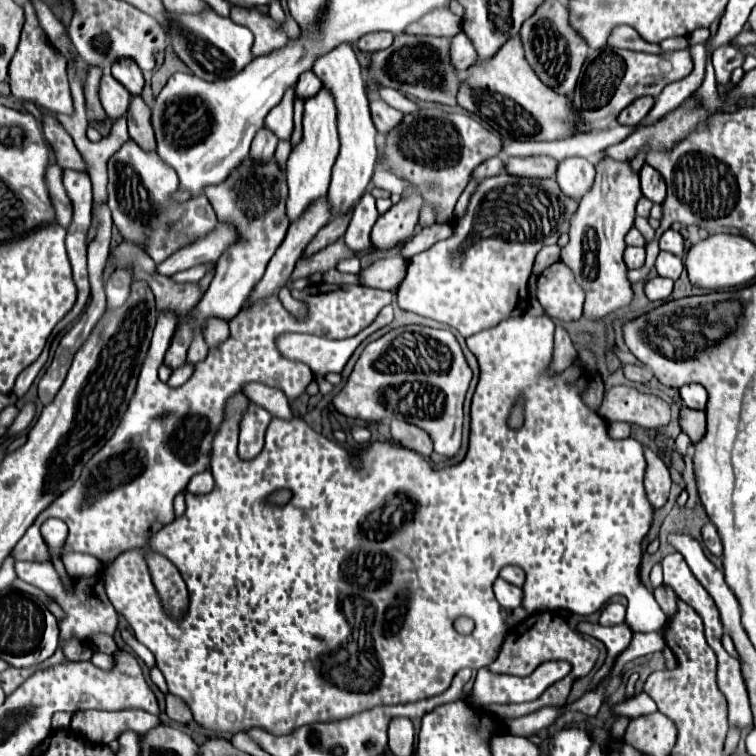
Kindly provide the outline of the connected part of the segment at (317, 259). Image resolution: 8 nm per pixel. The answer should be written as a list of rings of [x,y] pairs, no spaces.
[[[336,241],[332,245],[328,245],[326,249],[314,253],[314,255],[308,255],[308,257],[300,257],[300,261],[296,263],[294,271],[292,271],[292,277],[288,279],[286,285],[292,285],[292,281],[300,279],[300,277],[310,277],[312,273],[320,271],[328,271],[328,269],[334,269],[336,263],[340,259],[346,259],[346,257],[354,257],[354,253],[346,247],[344,241]]]

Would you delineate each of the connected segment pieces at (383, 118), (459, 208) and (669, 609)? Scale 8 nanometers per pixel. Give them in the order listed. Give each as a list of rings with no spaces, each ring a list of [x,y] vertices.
[[[372,99],[370,111],[372,111],[372,121],[374,121],[378,133],[382,133],[382,135],[388,133],[388,129],[394,129],[400,123],[400,117],[402,117],[402,113],[398,109],[392,109],[382,99]]]
[[[472,181],[472,183],[464,189],[464,193],[460,195],[460,199],[458,199],[458,203],[456,203],[456,209],[454,209],[454,215],[456,215],[456,217],[460,217],[460,215],[464,213],[466,205],[468,205],[468,199],[470,199],[470,193],[476,189],[476,185],[478,185],[478,181]]]
[[[660,585],[660,587],[654,589],[654,597],[656,597],[658,605],[662,607],[662,611],[666,613],[666,617],[670,619],[676,613],[676,603],[678,603],[678,597],[676,597],[674,589],[668,587],[668,585]]]

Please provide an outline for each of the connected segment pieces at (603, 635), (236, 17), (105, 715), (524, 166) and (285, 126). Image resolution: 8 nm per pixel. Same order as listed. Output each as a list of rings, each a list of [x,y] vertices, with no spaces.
[[[580,621],[576,631],[586,633],[586,635],[602,641],[604,647],[606,647],[606,661],[600,667],[600,671],[596,671],[596,675],[592,677],[592,683],[588,685],[590,689],[594,689],[594,687],[598,687],[602,681],[606,681],[610,677],[610,671],[612,671],[612,667],[616,663],[616,657],[630,645],[634,631],[630,629],[630,625],[626,621],[618,623],[618,625],[612,625],[612,627],[602,627],[602,625],[590,623],[590,621]]]
[[[230,7],[230,19],[234,23],[240,23],[248,27],[254,33],[252,43],[252,55],[264,55],[270,53],[276,47],[284,47],[288,43],[288,35],[280,23],[276,23],[272,17],[266,17],[258,9],[246,9],[246,7]]]
[[[126,709],[126,711],[78,711],[74,713],[70,729],[88,737],[92,743],[104,743],[118,739],[124,731],[134,731],[138,735],[148,733],[160,723],[160,719],[146,711]]]
[[[510,157],[504,161],[504,171],[522,177],[556,177],[556,165],[552,157]]]
[[[288,89],[282,103],[276,105],[268,117],[266,117],[266,127],[270,127],[272,131],[276,129],[278,139],[290,139],[292,135],[292,105],[294,105],[294,91]]]

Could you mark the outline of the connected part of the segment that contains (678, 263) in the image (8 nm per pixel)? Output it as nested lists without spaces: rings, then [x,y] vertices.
[[[660,251],[660,255],[656,257],[656,271],[660,277],[668,277],[668,279],[678,279],[680,273],[684,269],[684,263],[680,257],[672,255],[672,253],[666,253],[666,251]]]

